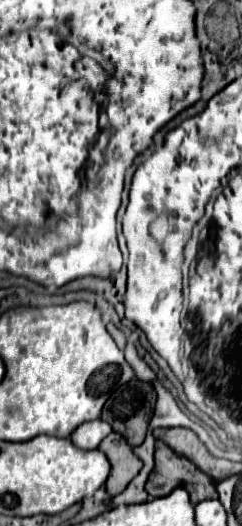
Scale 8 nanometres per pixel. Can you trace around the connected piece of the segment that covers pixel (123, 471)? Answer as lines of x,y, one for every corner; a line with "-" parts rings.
109,433
99,443
99,451
103,451
111,463
111,473
105,481
105,489
109,495
119,495
127,487
129,479
133,479
133,475
137,475
137,471
141,469
141,461
117,433

